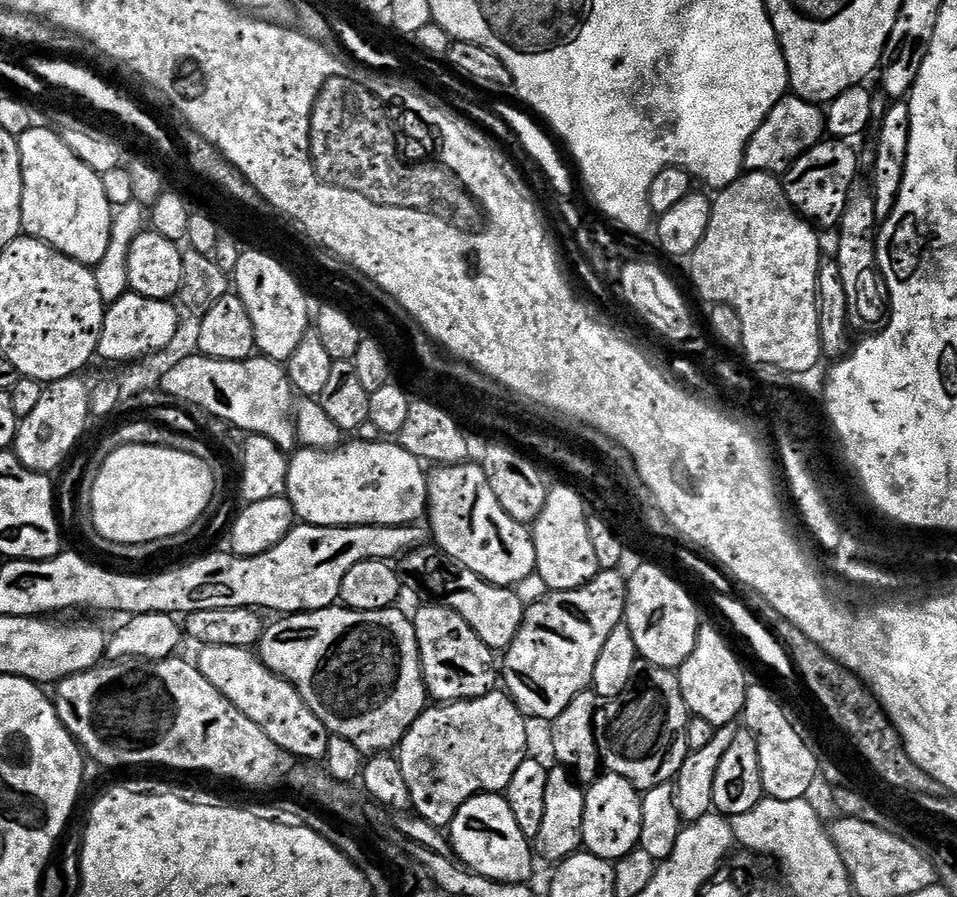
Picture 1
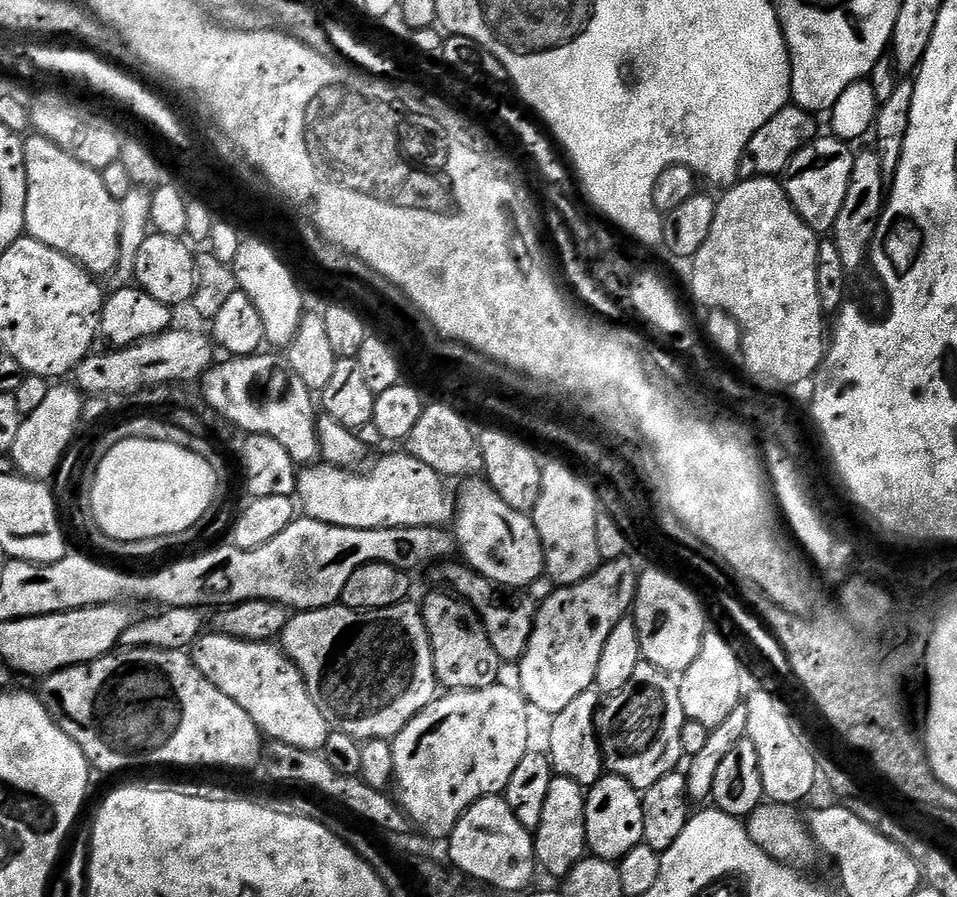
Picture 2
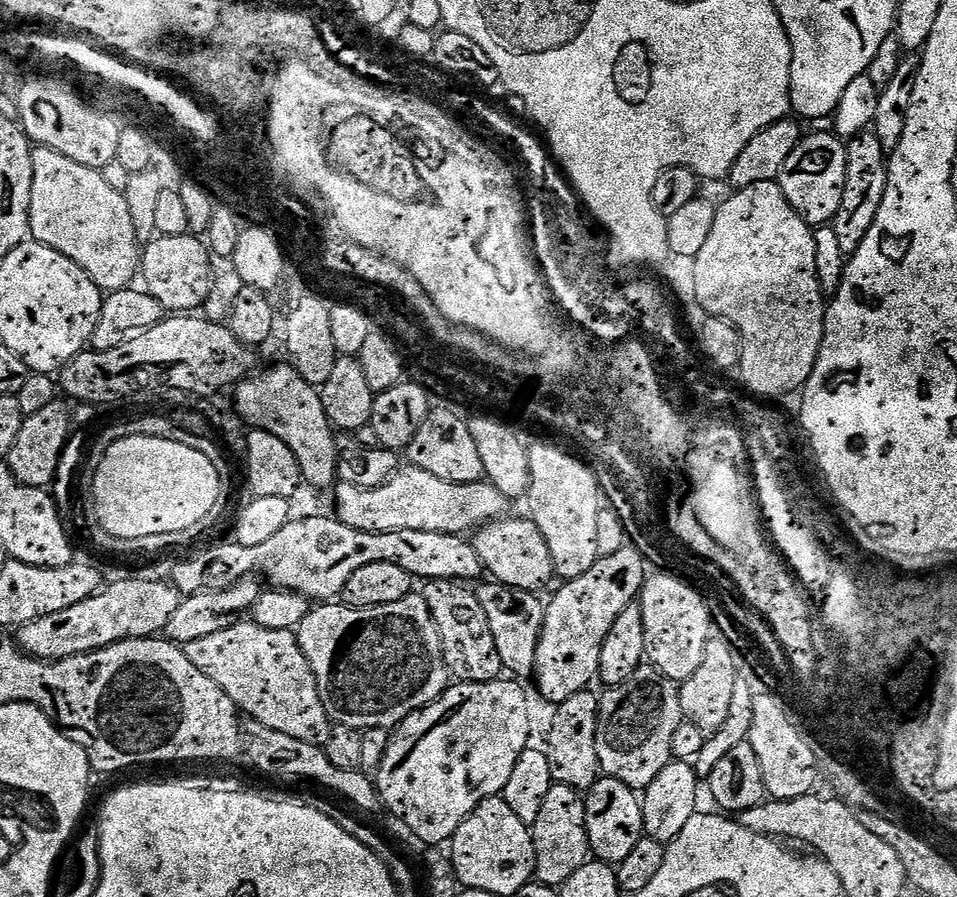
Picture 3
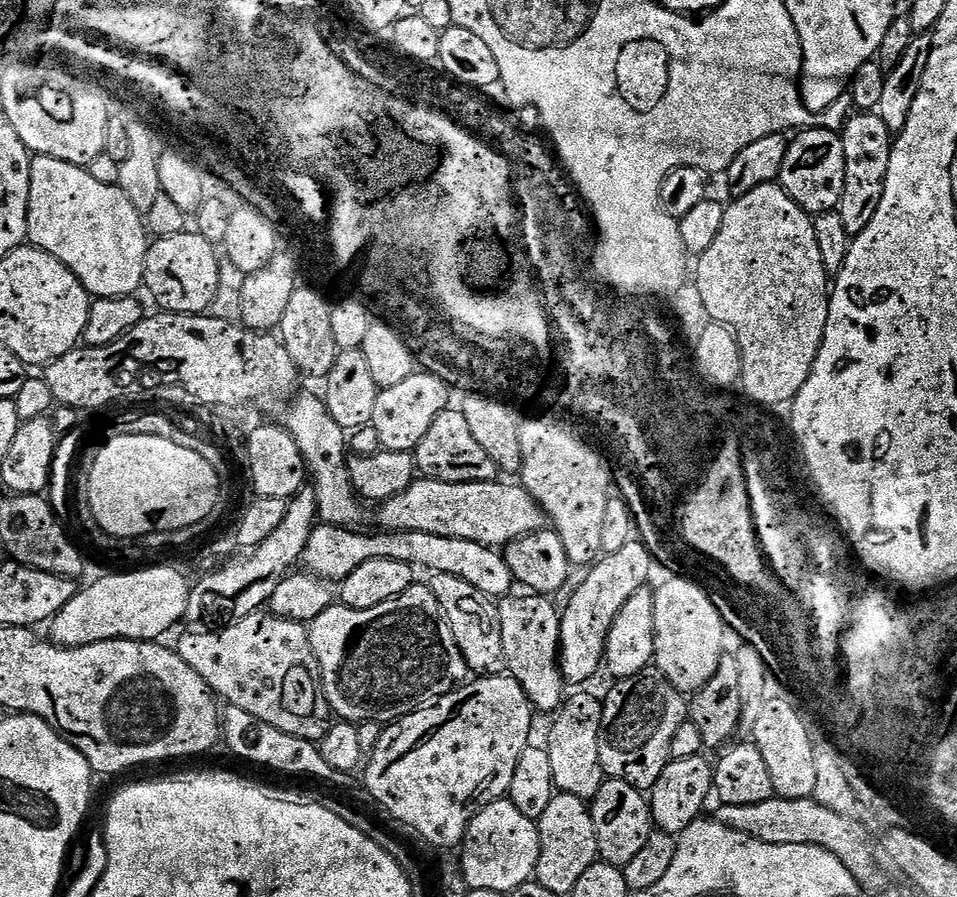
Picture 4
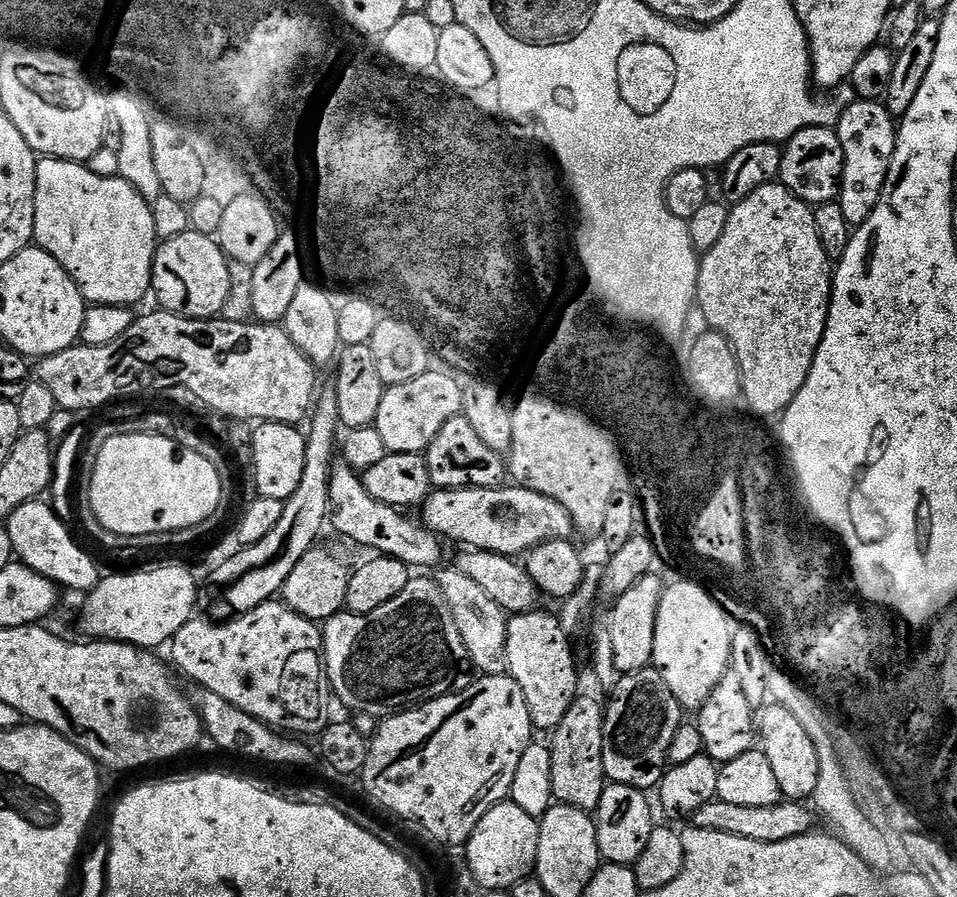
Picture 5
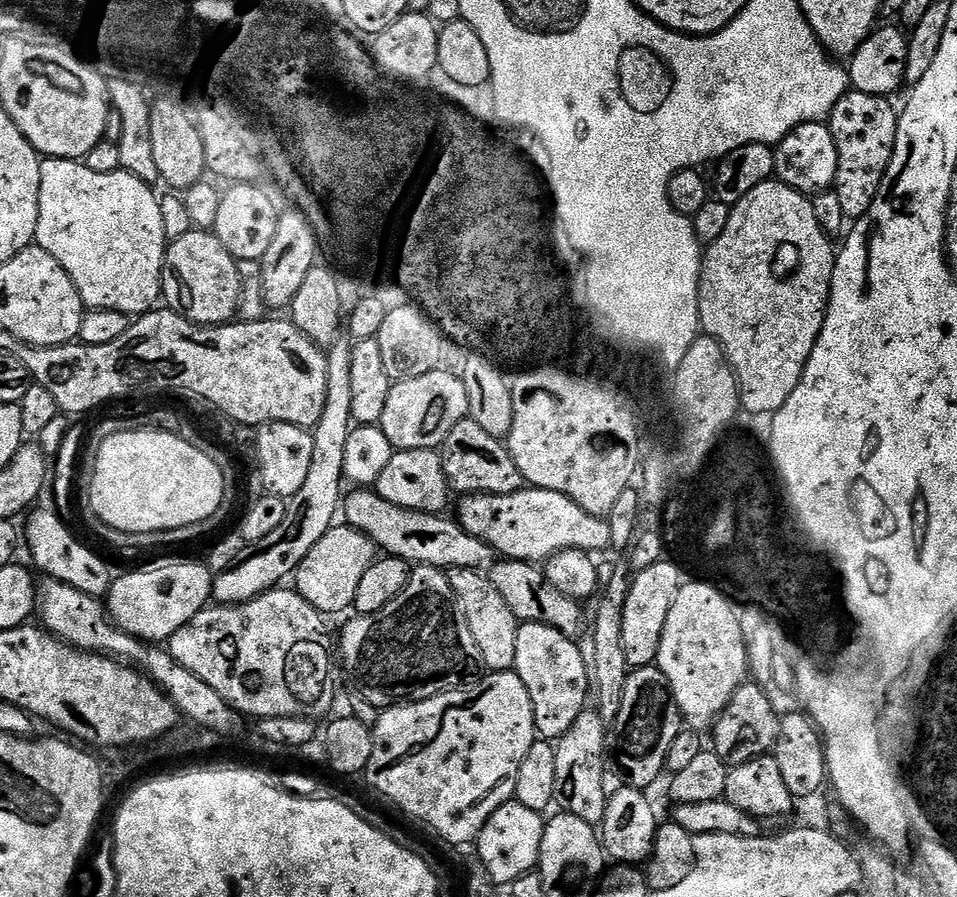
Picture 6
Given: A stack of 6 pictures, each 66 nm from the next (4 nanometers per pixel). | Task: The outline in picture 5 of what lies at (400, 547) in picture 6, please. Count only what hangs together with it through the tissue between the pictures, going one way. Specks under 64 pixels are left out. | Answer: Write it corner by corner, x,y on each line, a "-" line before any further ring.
343,462
332,465
328,519
330,528
333,528
338,535
345,536
346,539
353,540
364,548
373,548
371,550
373,553
398,558
403,564
416,570
435,569
444,556
440,536
427,528
417,517
415,520
412,514
405,514
401,509
386,502
378,502
378,498
366,494
366,486
357,469

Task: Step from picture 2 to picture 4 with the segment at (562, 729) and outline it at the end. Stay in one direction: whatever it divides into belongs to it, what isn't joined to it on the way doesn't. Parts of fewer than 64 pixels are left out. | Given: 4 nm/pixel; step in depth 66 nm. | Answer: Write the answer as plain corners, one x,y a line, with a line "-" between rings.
588,690
577,691
580,692
577,696
569,695
560,705
554,716
556,721
548,732
546,747
550,754
550,771
554,774
557,792
574,794
591,802
596,799
598,790
606,779
602,758
598,754
604,706
599,695
591,696
584,691

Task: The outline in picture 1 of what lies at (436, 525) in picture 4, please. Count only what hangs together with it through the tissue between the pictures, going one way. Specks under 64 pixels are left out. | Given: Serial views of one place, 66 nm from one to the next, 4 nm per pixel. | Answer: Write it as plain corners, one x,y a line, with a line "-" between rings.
349,440
339,448
301,447
291,453
287,497
295,519
327,528
363,524
402,528
423,521
428,510
429,473
422,461
398,442

